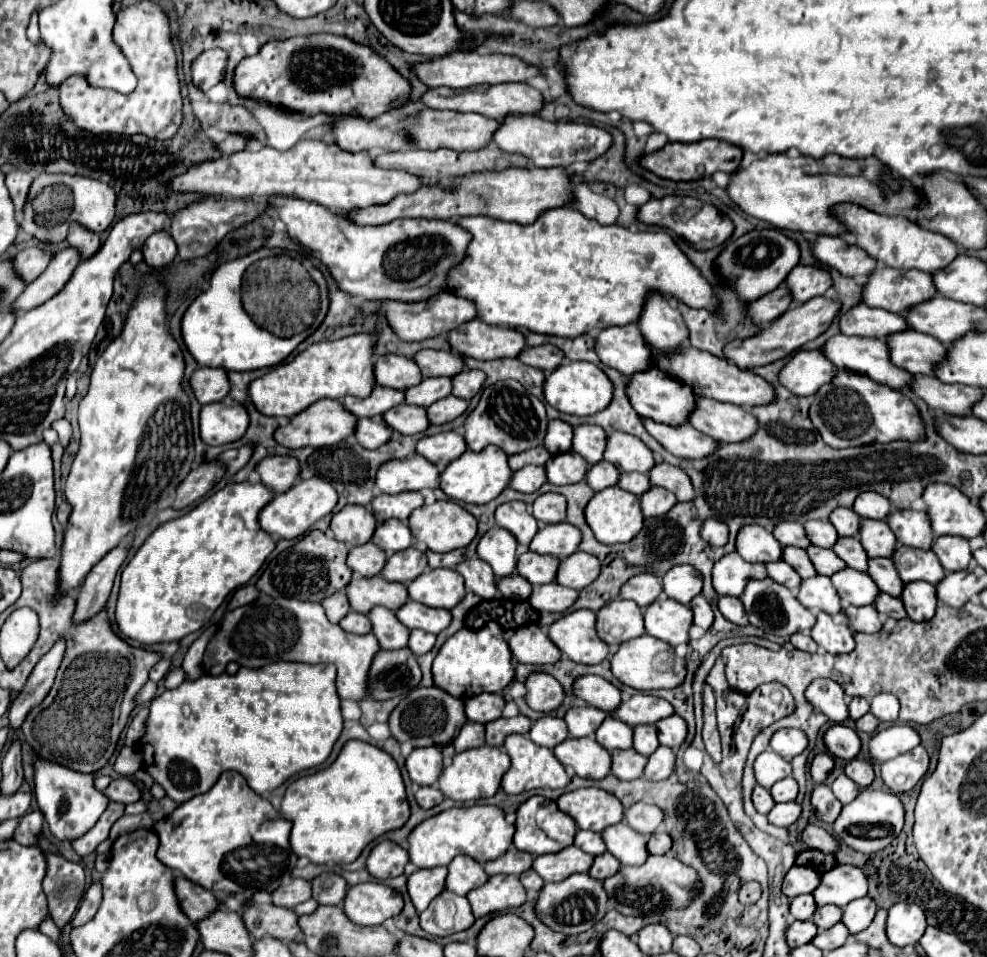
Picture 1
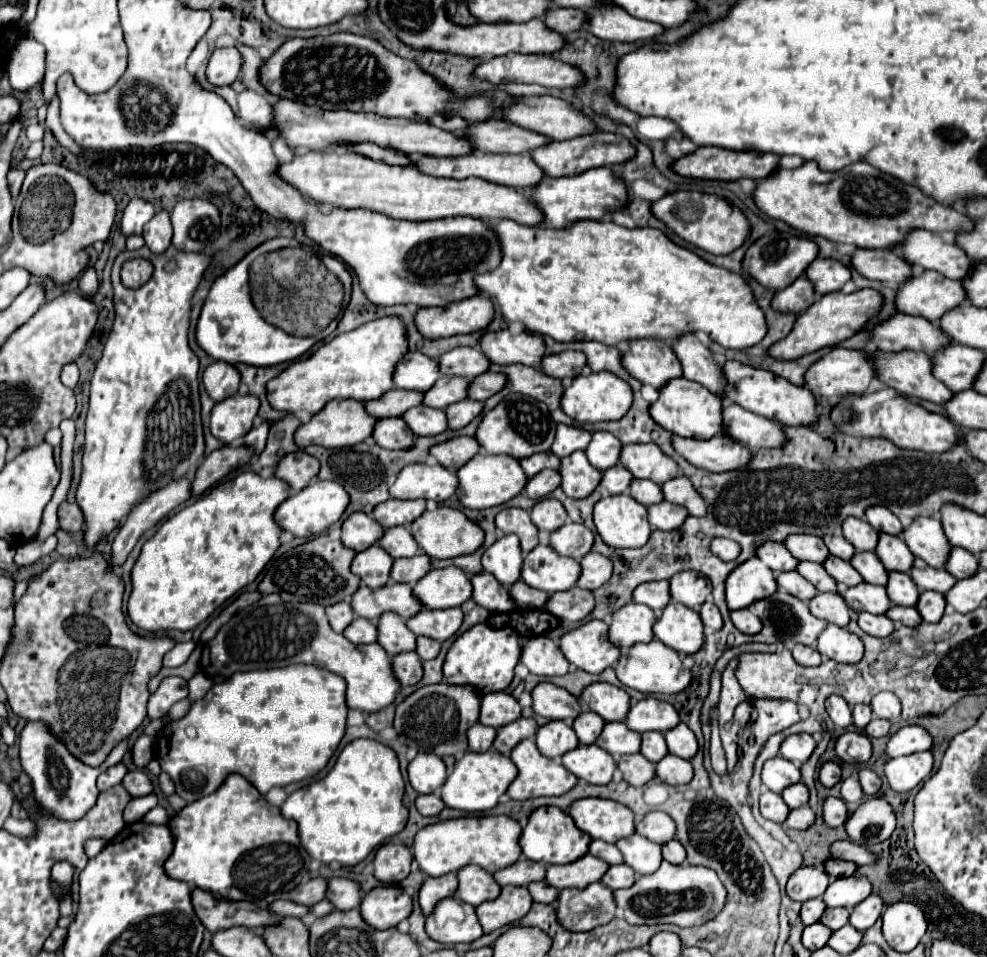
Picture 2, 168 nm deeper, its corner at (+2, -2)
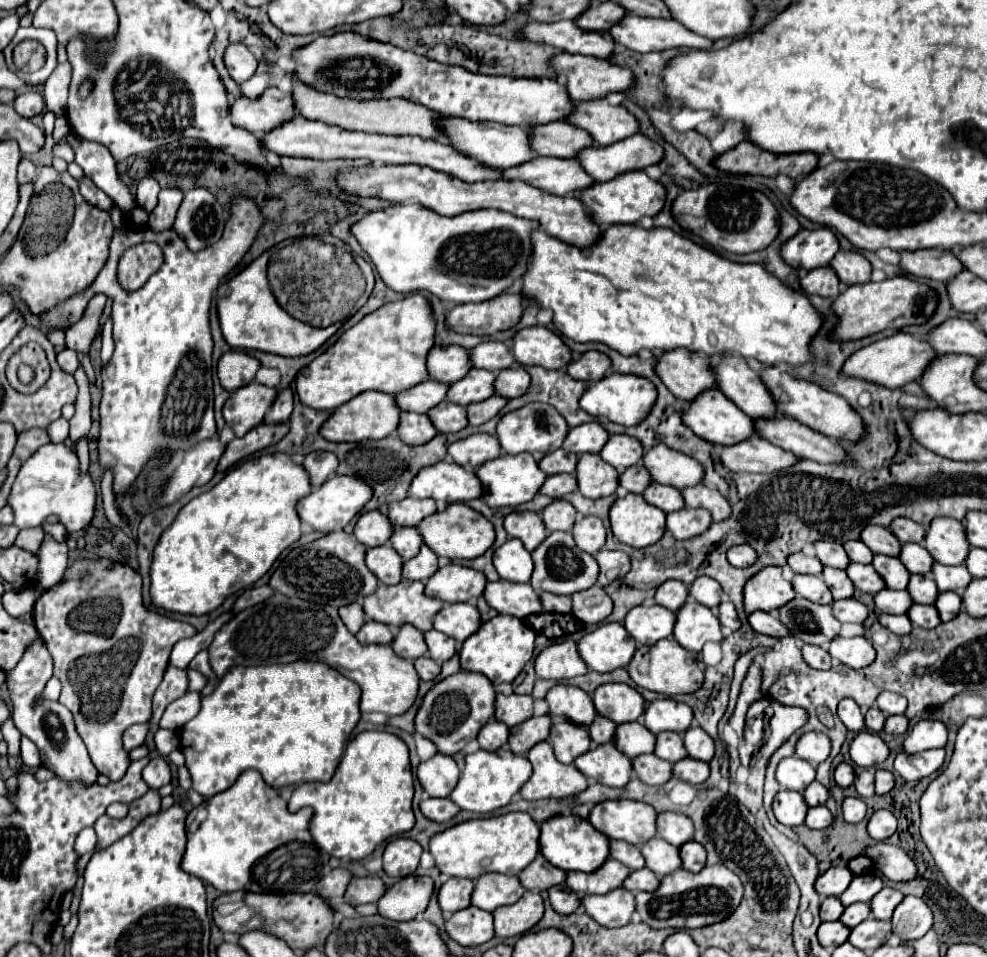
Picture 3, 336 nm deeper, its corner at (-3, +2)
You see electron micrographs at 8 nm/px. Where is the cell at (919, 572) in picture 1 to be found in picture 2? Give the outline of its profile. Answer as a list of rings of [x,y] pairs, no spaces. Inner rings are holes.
[[[923,559],[913,561],[909,575],[919,589],[931,589],[937,593],[947,593],[947,589],[951,589],[951,585],[957,581],[943,567],[929,567]]]

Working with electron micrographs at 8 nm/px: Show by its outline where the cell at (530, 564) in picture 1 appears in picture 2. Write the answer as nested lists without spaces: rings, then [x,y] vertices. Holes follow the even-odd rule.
[[[537,545],[527,553],[523,561],[521,579],[533,589],[541,589],[545,593],[565,591],[575,585],[579,577],[579,563],[571,557],[557,555],[547,545]]]

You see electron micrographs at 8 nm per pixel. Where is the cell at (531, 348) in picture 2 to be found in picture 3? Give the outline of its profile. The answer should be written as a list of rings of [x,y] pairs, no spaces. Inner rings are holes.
[[[542,325],[518,331],[512,353],[518,363],[540,365],[544,369],[564,369],[574,359],[566,343]]]

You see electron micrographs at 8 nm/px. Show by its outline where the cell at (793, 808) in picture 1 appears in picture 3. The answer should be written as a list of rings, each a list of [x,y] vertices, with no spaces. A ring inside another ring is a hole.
[[[820,805],[820,807],[810,807],[808,809],[808,817],[806,817],[806,827],[810,829],[824,829],[832,823],[832,813],[828,815],[828,807]]]

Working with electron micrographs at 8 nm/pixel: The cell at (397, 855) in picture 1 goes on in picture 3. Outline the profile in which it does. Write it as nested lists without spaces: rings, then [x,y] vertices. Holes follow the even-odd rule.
[[[394,839],[384,851],[384,871],[390,877],[408,877],[414,875],[420,863],[422,847],[412,839]]]

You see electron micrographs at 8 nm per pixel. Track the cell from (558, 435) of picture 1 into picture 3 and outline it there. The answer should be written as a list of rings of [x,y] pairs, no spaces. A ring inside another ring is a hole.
[[[584,423],[578,427],[572,427],[568,431],[568,437],[562,445],[564,451],[572,453],[600,453],[604,443],[608,441],[606,429],[598,423]]]

